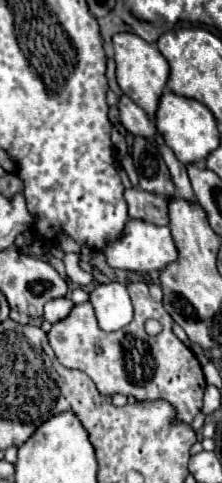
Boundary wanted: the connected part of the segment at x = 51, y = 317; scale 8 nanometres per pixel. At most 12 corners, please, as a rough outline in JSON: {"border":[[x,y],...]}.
{"border":[[56,298],[44,306],[50,324],[66,318],[72,310],[70,298]]}

